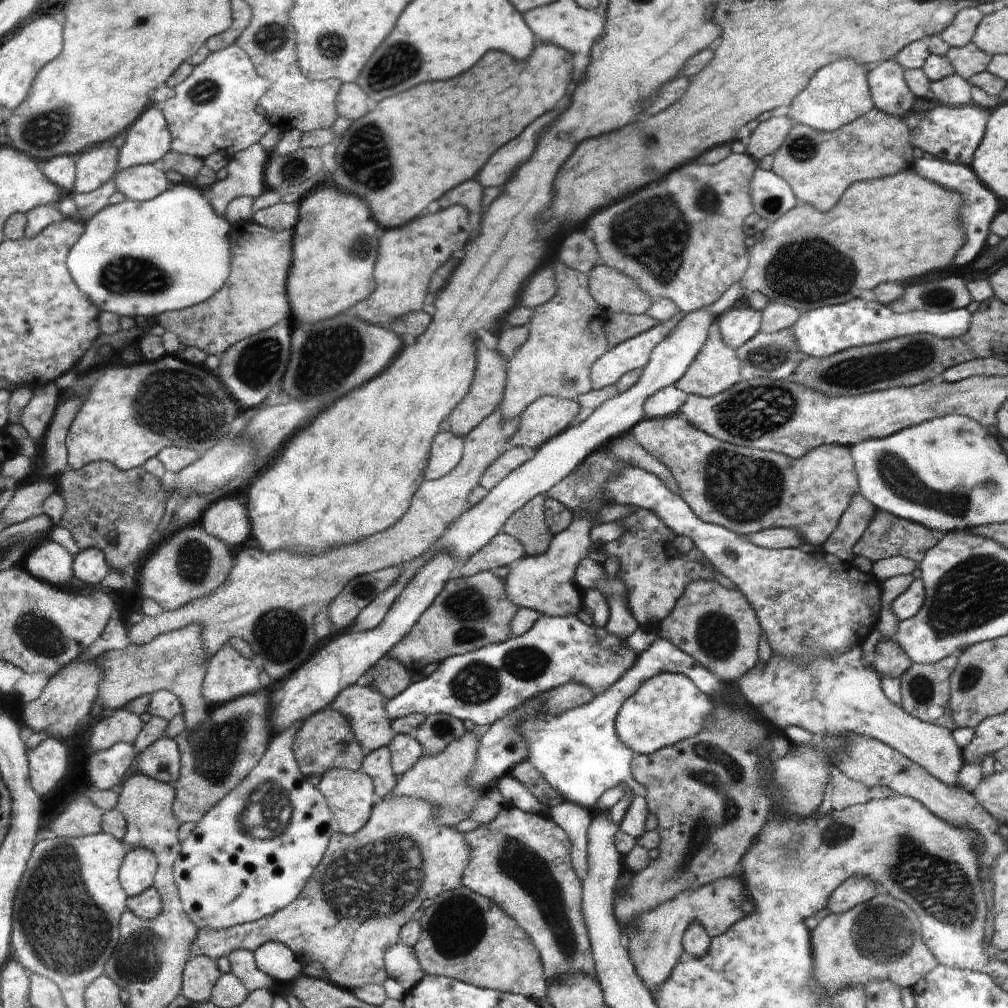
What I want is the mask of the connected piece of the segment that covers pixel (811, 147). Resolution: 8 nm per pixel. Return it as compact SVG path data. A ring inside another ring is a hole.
M874 108L834 132L795 123L783 146L774 154L771 170L788 182L799 204L812 204L820 212L828 212L854 182L886 178L914 167L910 130L902 118Z

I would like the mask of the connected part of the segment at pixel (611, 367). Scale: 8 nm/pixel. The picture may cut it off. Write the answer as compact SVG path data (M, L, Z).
M679 311L674 318L611 347L608 356L604 356L604 360L596 360L596 368L592 368L596 390L618 383L627 372L646 367L654 348L674 331L684 317L685 313Z

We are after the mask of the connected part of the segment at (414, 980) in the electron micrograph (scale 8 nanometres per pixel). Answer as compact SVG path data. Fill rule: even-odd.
M394 944L384 955L388 978L396 980L405 992L410 992L425 975L420 968L412 947L405 944Z

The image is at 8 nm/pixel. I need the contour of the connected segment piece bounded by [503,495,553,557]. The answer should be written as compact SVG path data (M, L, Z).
M545 495L534 496L530 503L516 510L503 527L504 532L523 541L529 557L544 554L553 539L544 516L545 498Z

